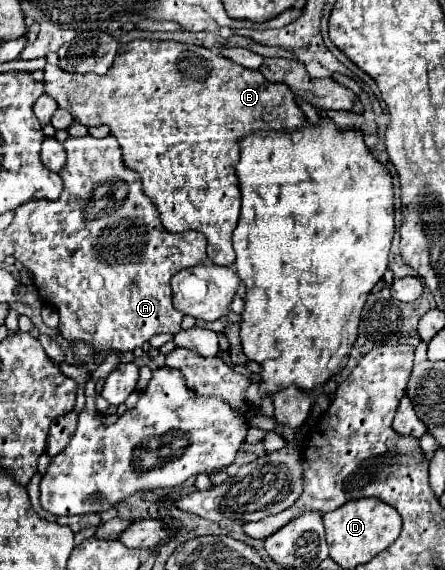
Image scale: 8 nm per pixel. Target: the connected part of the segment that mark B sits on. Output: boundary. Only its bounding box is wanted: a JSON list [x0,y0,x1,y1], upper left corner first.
[44,41,306,267]

